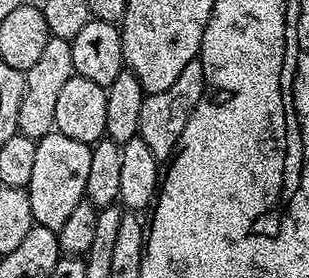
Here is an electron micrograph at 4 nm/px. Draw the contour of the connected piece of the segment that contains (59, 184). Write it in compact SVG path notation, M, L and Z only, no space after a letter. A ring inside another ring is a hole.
M56 130L47 133L37 141L35 150L35 166L28 186L31 198L31 214L34 224L43 226L52 232L58 232L67 221L75 206L85 200L87 173L91 166L91 147L83 142L75 142L75 138L67 138Z

